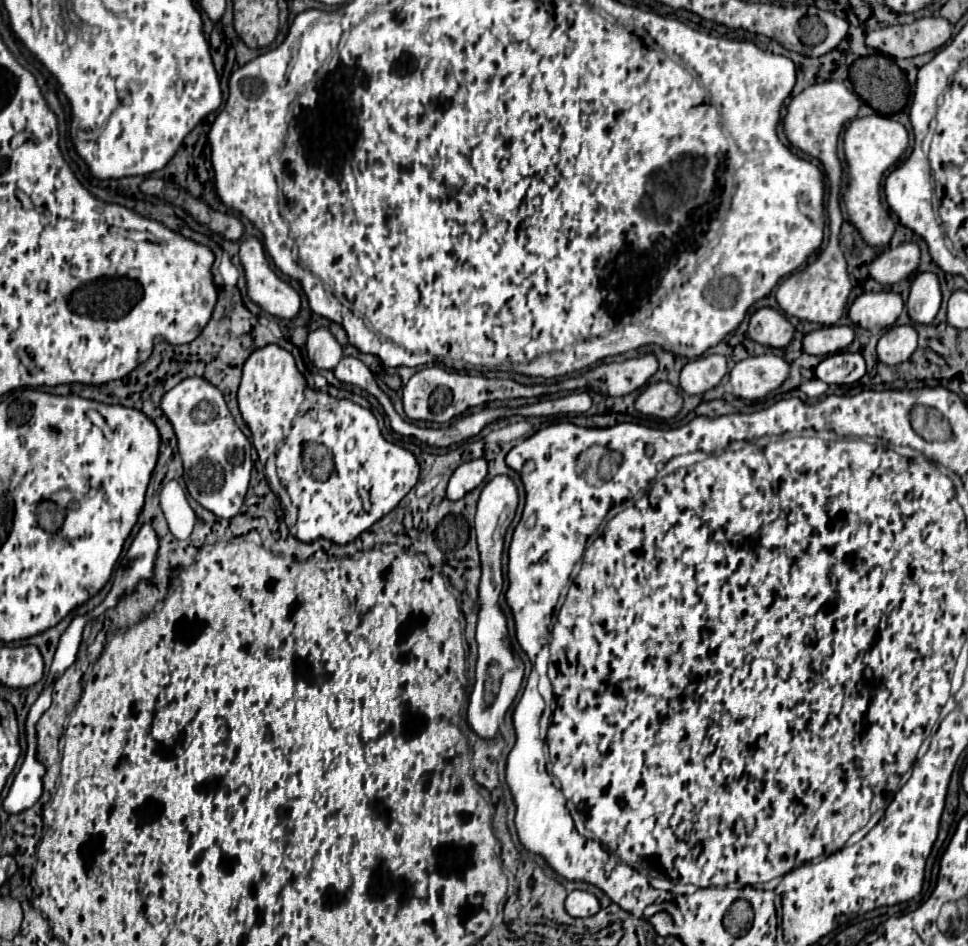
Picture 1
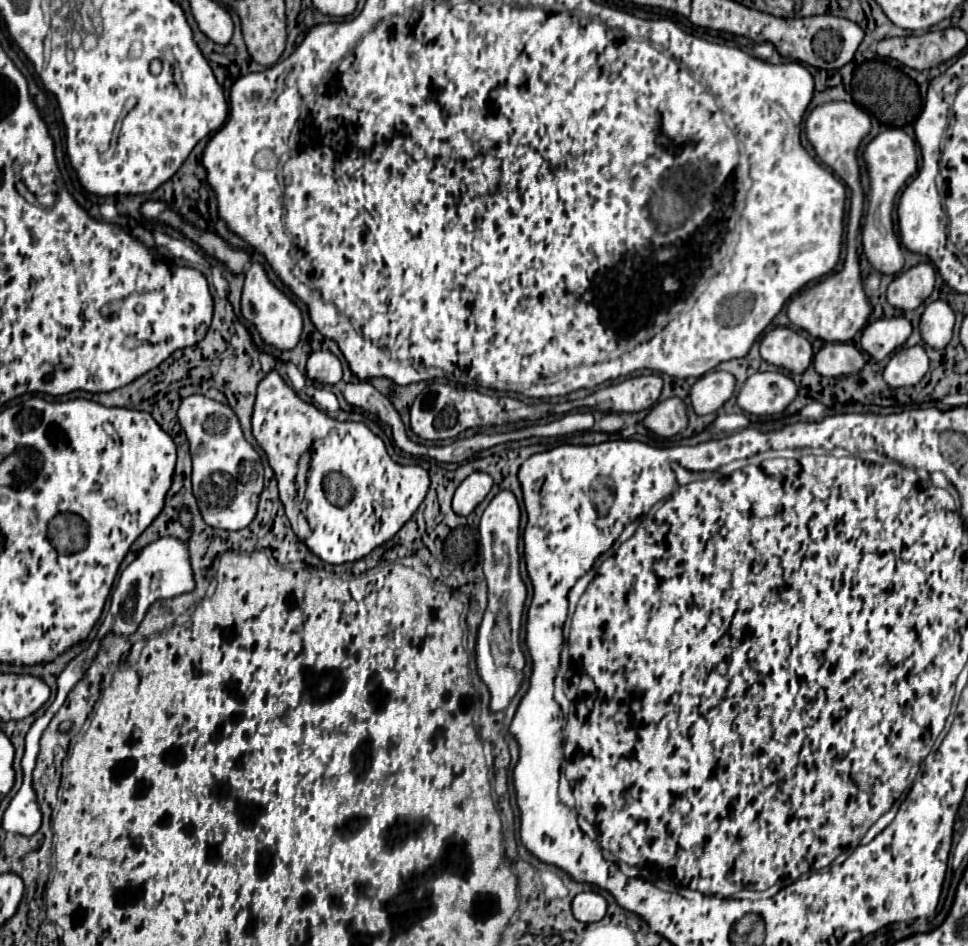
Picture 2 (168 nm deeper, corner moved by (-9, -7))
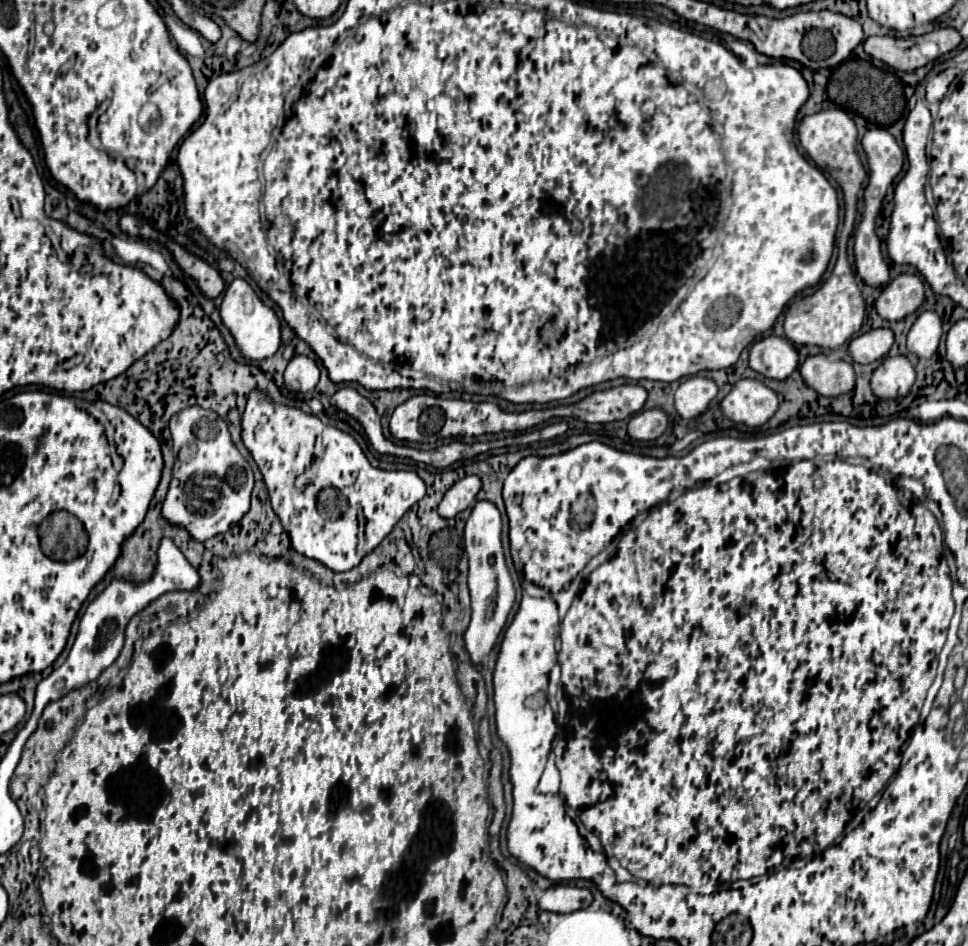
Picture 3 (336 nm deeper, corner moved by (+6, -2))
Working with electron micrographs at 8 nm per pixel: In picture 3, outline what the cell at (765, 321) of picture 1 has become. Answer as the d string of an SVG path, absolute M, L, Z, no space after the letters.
M766 336L752 344L750 368L764 378L786 380L798 368L798 352L786 338Z

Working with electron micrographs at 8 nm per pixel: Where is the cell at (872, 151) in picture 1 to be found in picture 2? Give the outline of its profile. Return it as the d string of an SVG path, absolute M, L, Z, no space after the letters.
M885 129L867 143L863 159L869 175L869 207L863 219L863 251L879 273L897 275L903 269L903 251L893 231L891 211L897 191L917 171L917 145L903 129Z

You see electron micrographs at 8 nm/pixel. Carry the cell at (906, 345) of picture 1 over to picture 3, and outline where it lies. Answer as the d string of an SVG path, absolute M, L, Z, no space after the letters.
M888 356L872 374L872 392L880 400L896 400L910 392L916 372L906 356Z

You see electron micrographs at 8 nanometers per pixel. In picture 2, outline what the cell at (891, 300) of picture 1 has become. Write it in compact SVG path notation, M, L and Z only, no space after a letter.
M903 315L883 317L869 323L861 333L861 347L873 357L883 359L891 355L911 335L911 323Z

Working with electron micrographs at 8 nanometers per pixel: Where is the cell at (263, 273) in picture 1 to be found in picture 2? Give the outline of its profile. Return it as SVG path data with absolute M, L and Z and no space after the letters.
M251 263L251 267L245 273L241 313L247 321L251 321L257 327L265 343L277 349L293 349L297 345L301 329L303 329L303 313L281 289L273 285L273 281L267 277L267 271L261 263Z

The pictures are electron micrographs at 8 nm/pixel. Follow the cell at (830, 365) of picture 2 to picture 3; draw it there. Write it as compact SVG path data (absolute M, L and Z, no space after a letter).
M824 354L806 358L806 362L800 366L800 374L808 388L826 398L838 398L842 394L848 394L856 384L852 364L844 360L830 360Z

